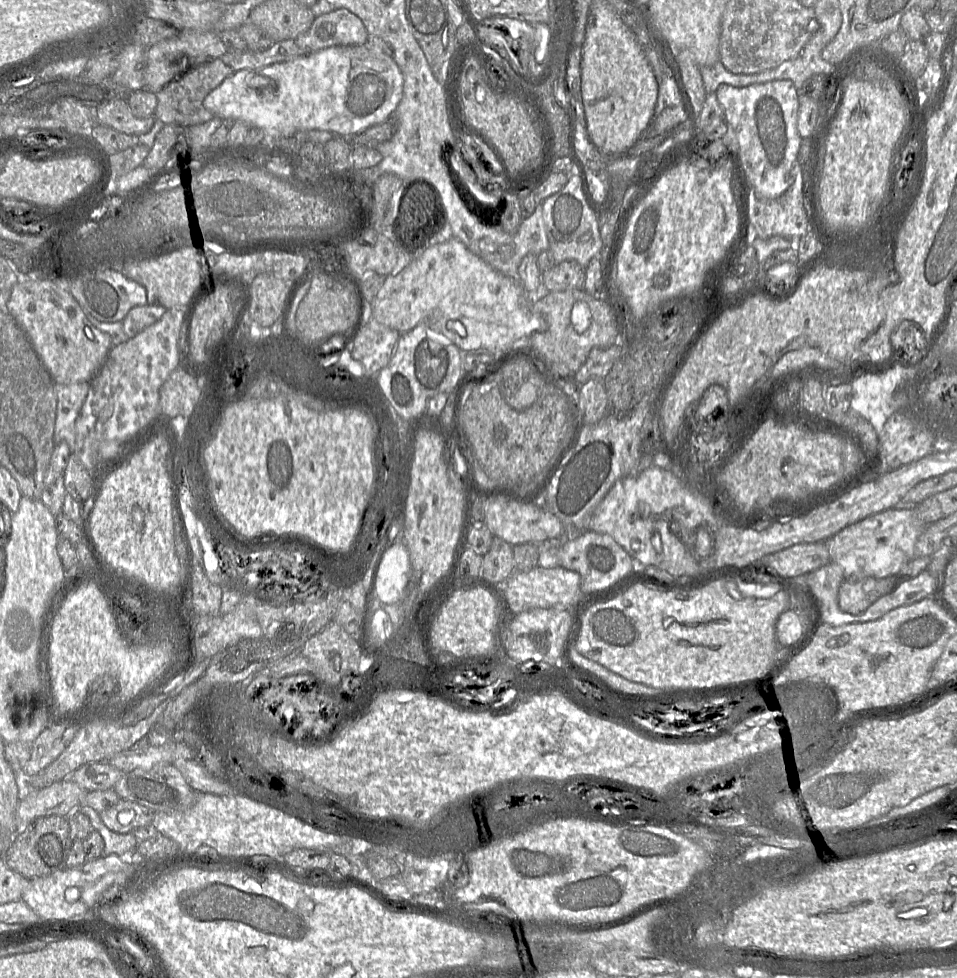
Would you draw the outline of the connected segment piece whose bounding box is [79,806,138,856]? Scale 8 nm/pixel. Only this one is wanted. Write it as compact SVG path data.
M81 806L79 810L89 818L94 830L102 836L104 840L104 853L102 856L132 856L138 844L132 833L123 834L110 830L101 820L100 813L90 807Z

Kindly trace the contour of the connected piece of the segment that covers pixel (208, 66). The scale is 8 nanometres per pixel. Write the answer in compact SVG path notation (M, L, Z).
M221 59L202 64L185 73L182 77L175 79L164 86L157 94L157 106L154 113L154 124L151 130L143 135L138 135L139 144L151 147L155 138L164 124L177 124L182 126L198 125L214 118L204 106L204 100L208 94L217 88L227 77L235 73L230 65Z

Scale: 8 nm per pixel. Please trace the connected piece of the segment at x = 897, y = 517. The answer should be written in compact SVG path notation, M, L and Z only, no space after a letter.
M918 505L915 508L891 508L851 524L827 539L830 563L839 565L845 582L866 577L896 576L914 558L914 547L926 529Z

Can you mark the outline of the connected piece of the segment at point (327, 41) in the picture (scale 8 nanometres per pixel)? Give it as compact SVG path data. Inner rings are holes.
M341 8L316 16L308 31L282 43L291 41L313 53L332 46L363 45L367 40L361 19Z

